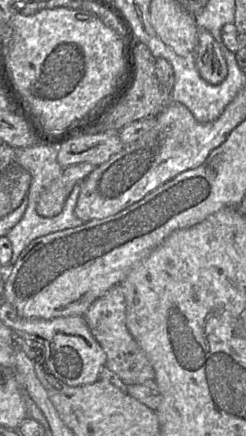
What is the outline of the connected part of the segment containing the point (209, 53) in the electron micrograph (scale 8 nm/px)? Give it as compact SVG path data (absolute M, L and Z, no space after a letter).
M198 28L193 54L199 74L209 84L218 85L225 79L227 63L219 43L209 31Z

